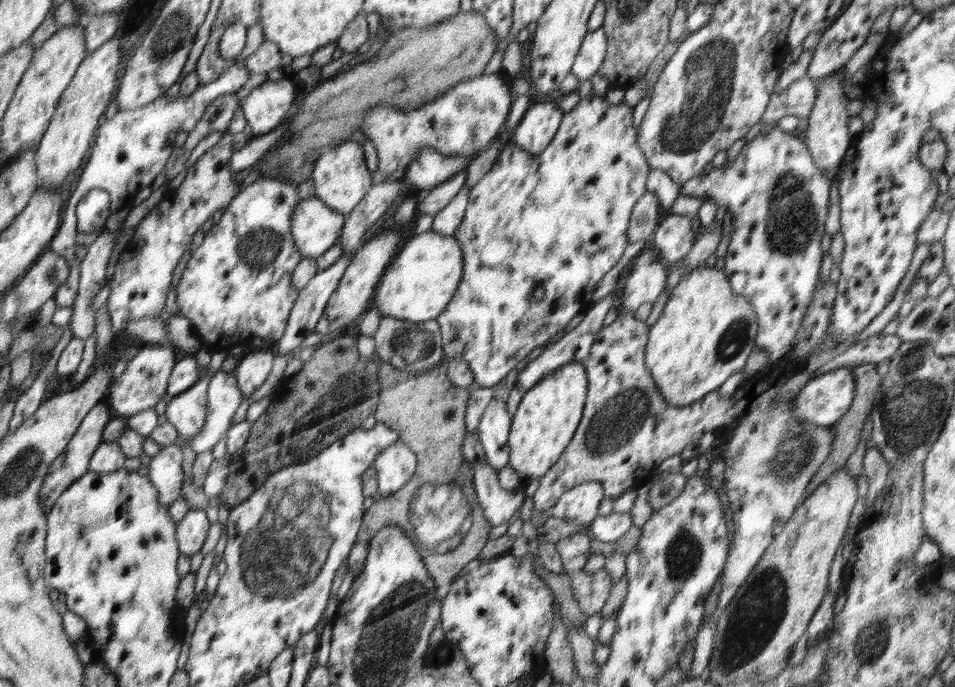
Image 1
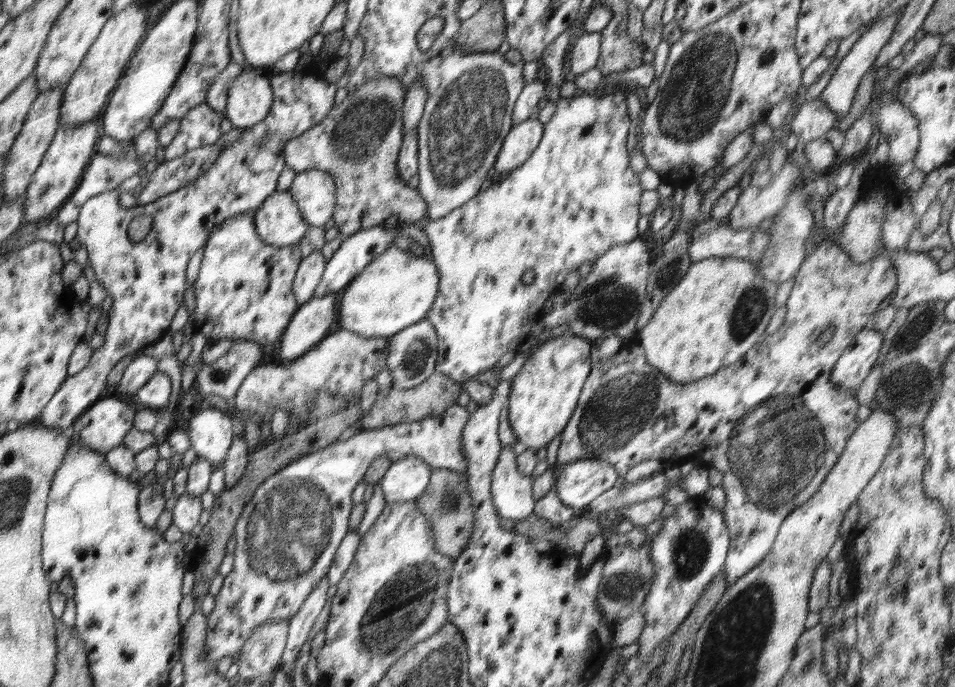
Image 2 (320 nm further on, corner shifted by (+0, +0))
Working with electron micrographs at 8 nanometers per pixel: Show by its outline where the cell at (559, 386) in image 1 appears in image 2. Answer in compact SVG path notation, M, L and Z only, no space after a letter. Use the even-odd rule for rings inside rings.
M564 334L542 343L511 378L508 395L508 420L519 449L537 451L560 436L566 428L590 374L591 341L574 334Z

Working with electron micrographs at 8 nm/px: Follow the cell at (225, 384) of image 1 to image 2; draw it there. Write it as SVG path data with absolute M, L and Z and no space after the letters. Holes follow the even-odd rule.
M248 339L233 341L231 349L224 356L212 364L204 363L198 372L194 387L198 396L214 394L232 401L246 376L260 365L262 348L260 343Z

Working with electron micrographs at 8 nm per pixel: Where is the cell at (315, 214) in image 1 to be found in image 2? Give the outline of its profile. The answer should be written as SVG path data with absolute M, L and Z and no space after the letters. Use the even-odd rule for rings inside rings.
M276 191L276 196L255 210L256 231L268 244L278 247L298 245L310 227L298 202L288 191Z

